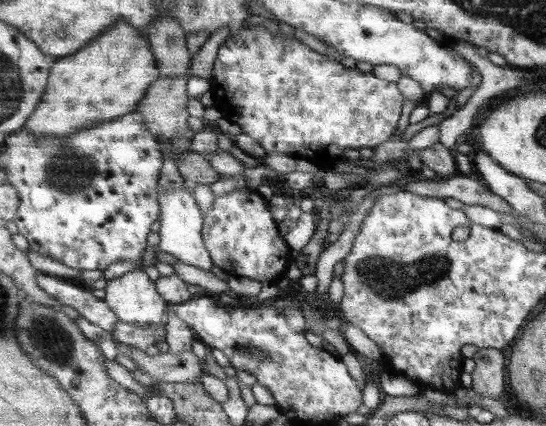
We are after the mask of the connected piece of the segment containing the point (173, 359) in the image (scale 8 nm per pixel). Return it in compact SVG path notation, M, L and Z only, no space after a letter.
M116 341L119 353L132 351L135 367L144 369L148 374L158 380L158 383L179 383L198 381L206 372L201 365L199 355L190 349L189 351L172 354L170 351L155 356L147 356L143 349L126 345Z

